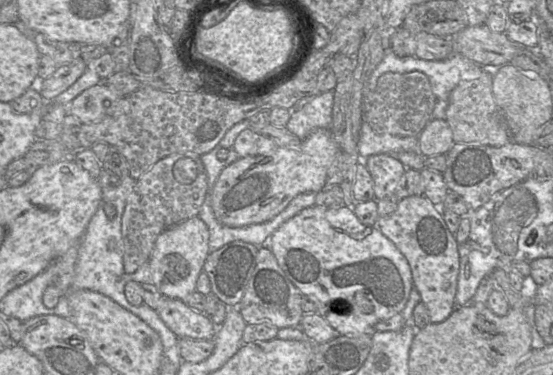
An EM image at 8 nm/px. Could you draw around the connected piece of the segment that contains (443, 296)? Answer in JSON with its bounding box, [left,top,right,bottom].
[374,195,460,322]

